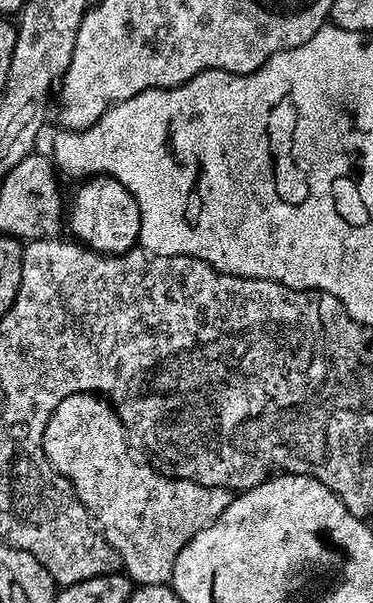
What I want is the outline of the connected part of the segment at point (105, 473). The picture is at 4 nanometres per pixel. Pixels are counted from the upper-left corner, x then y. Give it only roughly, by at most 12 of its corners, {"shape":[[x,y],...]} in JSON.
{"shape":[[92,392],[41,443],[137,586],[169,584],[231,492],[129,453]]}

